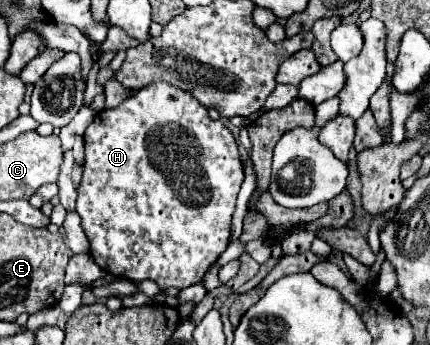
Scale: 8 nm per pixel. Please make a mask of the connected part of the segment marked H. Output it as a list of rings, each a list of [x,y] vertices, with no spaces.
[[[154,82],[120,106],[98,112],[84,132],[84,142],[86,160],[76,212],[82,218],[96,264],[118,278],[150,278],[160,288],[182,290],[198,284],[230,244],[230,220],[244,182],[244,168],[232,132],[220,120],[212,120],[190,92]]]

